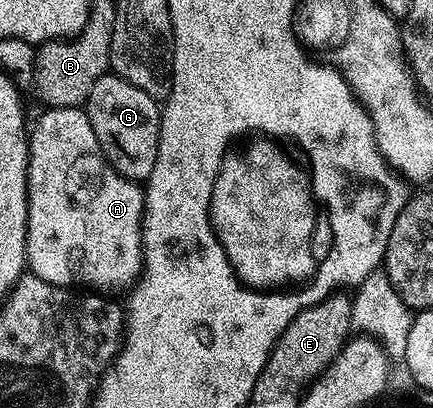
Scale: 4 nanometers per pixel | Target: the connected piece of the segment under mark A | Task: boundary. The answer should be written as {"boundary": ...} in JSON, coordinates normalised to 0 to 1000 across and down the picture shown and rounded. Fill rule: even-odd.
{"boundary":[[[122,262],[104,270],[88,287],[88,299],[76,299],[65,326],[69,350],[69,400],[65,429],[60,431],[60,505],[65,507],[65,537],[60,539],[60,647],[67,667],[81,679],[102,684],[102,694],[139,699],[164,713],[215,713],[226,723],[289,721],[319,699],[333,669],[333,642],[328,635],[328,529],[337,517],[337,485],[333,463],[321,446],[298,444],[286,429],[277,429],[245,395],[236,377],[231,350],[222,341],[222,321],[212,321],[212,301],[203,292],[196,265],[189,262]]]}

